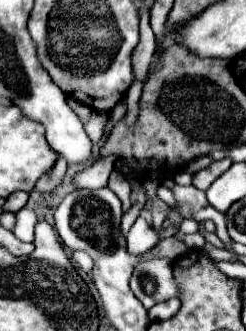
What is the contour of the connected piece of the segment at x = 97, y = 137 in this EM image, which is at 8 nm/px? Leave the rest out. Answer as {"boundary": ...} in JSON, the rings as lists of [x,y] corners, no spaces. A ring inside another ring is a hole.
{"boundary":[[[93,111],[93,113],[91,113],[91,117],[89,117],[89,121],[83,125],[83,127],[85,127],[85,133],[89,135],[89,139],[91,139],[93,143],[101,141],[105,117],[107,117],[107,113],[101,113],[101,111],[97,113],[97,111]]]}

